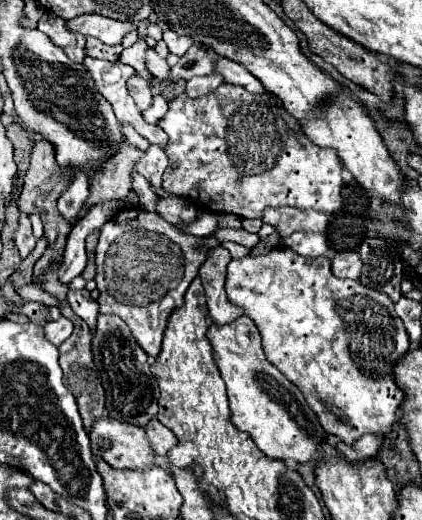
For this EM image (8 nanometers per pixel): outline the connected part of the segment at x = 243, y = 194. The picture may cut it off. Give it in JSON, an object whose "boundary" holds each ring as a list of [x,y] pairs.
{"boundary":[[[223,83],[207,97],[191,99],[187,95],[179,95],[169,103],[167,115],[157,125],[169,135],[167,155],[171,165],[165,171],[163,189],[173,195],[187,197],[193,205],[197,205],[199,197],[199,203],[205,209],[235,213],[243,219],[261,219],[265,207],[315,209],[331,215],[343,205],[343,163],[335,149],[323,149],[311,143],[305,135],[293,133],[269,95],[253,95],[243,87]]]}

